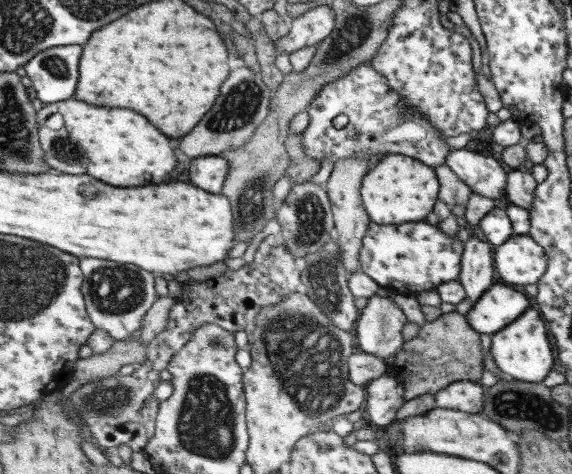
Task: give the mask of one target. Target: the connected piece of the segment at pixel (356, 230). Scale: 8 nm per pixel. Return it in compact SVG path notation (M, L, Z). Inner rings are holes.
M368 157L349 158L345 161L338 161L329 179L326 188L333 203L333 213L335 214L335 231L338 233L338 254L342 258L342 264L347 272L352 274L362 268L362 248L364 238L367 236L370 224L370 216L364 208L362 194L360 194L364 176L376 162Z

